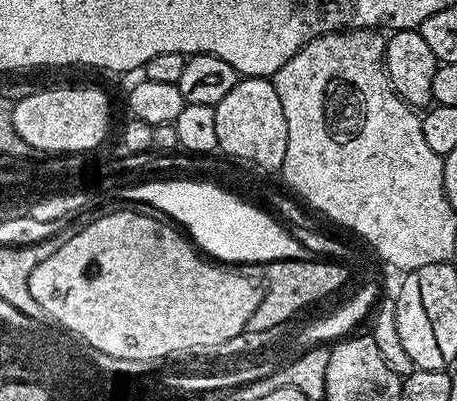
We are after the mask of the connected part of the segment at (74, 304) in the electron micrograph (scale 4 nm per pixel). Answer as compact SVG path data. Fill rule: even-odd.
M144 211L132 212L136 213L105 212L97 222L86 227L84 231L79 231L68 243L63 244L58 251L55 251L54 255L50 255L48 259L34 267L29 279L30 294L38 301L45 315L75 338L77 342L120 360L159 362L162 357L168 357L171 353L184 353L187 349L208 349L211 345L220 345L223 341L234 340L240 332L243 334L250 323L250 315L254 315L254 311L258 311L258 303L262 296L261 286L259 284L256 286L246 274L239 273L236 270L239 268L217 263L215 260L201 255L197 246L179 228L173 227L167 220L156 215L149 215Z

